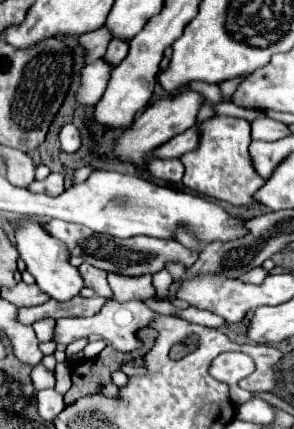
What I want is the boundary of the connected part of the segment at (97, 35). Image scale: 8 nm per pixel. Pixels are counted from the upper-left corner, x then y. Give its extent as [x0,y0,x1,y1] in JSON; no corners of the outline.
[80,27,112,63]

